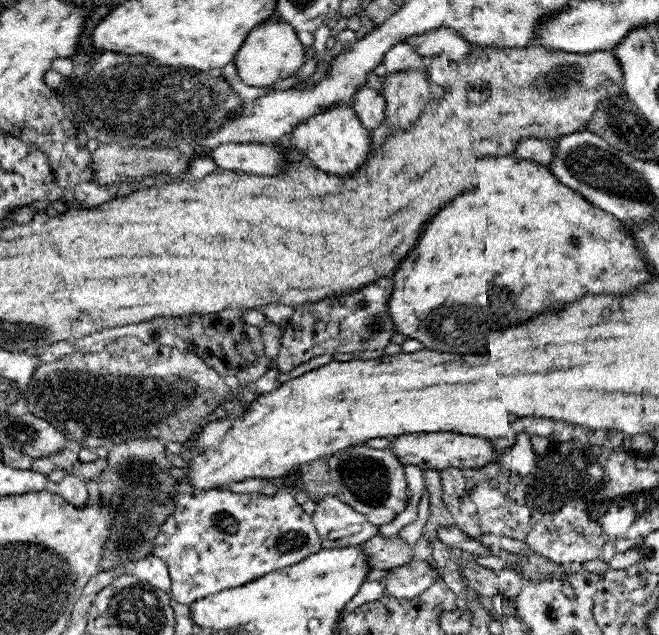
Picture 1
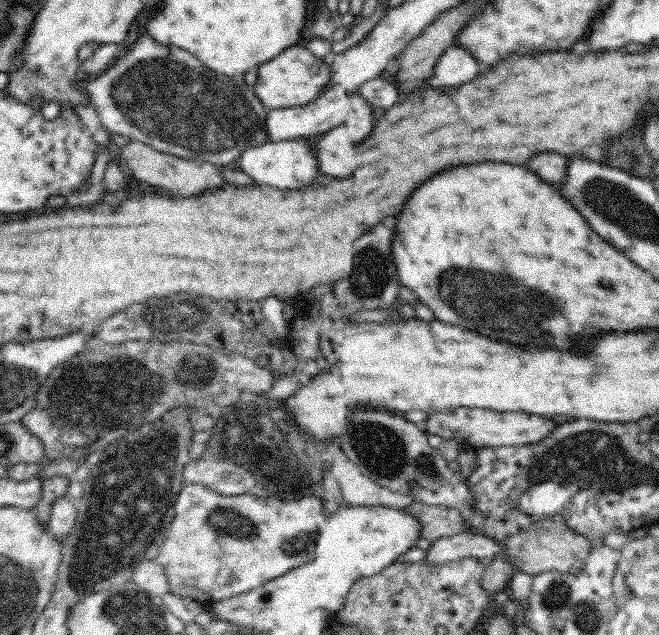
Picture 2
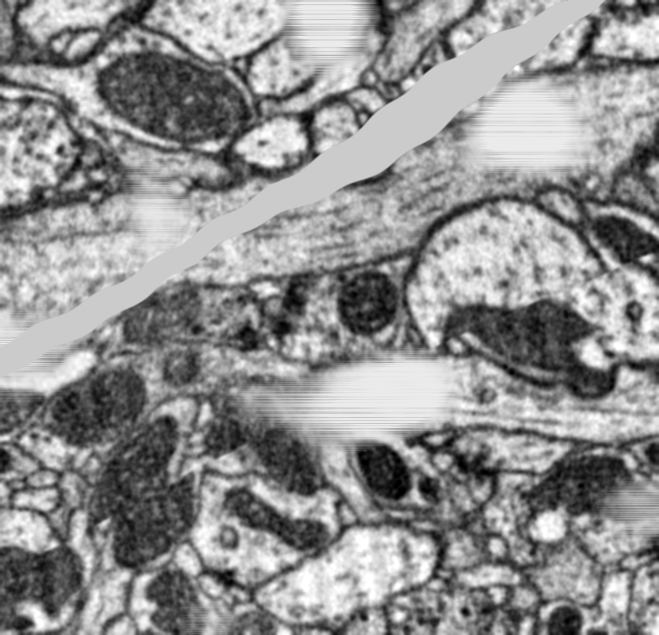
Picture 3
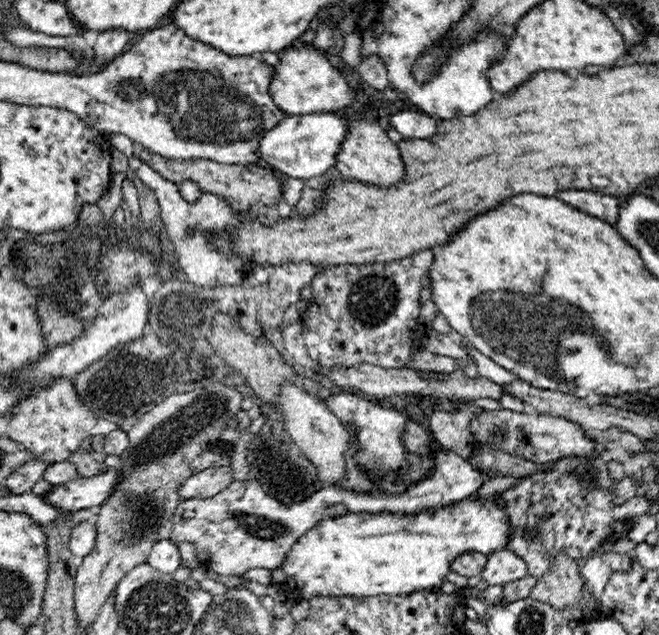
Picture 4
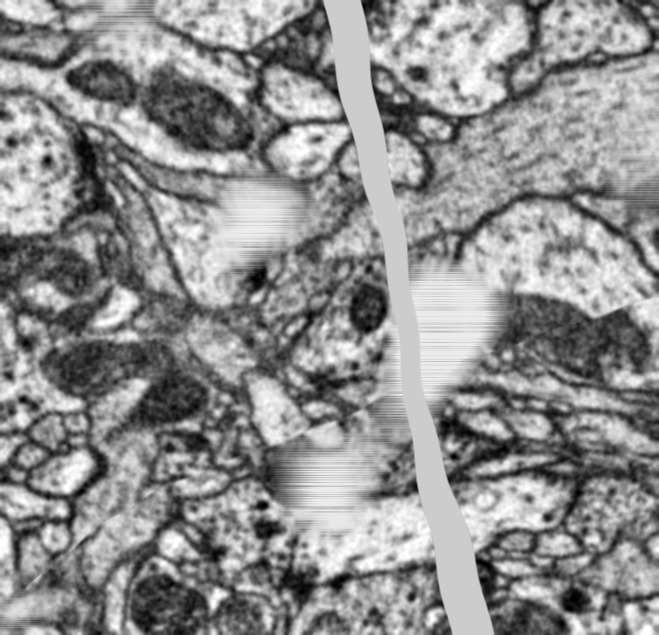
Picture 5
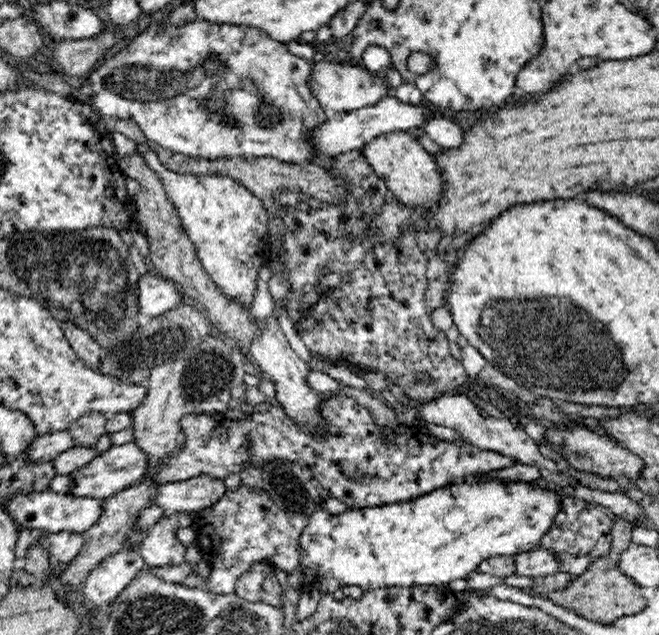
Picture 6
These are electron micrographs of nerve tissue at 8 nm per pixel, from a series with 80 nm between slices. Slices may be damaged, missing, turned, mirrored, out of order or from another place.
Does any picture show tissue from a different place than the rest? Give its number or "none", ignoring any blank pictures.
none

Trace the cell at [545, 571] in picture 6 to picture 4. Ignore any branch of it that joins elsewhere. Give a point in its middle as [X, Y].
[502, 567]

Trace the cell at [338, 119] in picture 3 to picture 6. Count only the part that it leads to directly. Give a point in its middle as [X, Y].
[411, 175]

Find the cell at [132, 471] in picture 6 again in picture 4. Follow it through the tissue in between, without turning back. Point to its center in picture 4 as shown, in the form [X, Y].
[81, 494]

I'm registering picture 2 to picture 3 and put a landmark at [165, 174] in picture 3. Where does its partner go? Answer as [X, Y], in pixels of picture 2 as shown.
[187, 189]

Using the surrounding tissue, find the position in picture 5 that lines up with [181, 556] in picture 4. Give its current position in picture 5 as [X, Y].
[190, 551]

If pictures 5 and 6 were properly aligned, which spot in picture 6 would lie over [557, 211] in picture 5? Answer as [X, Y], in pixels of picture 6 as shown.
[557, 206]

